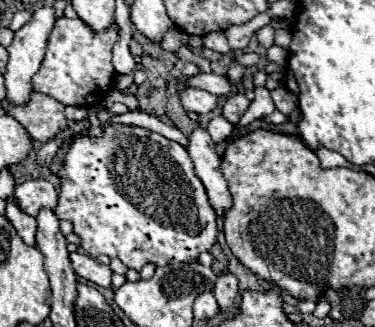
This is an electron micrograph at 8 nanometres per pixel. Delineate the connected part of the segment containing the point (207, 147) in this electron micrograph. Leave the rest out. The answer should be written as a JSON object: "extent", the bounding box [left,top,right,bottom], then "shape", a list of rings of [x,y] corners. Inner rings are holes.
{"extent":[188,124,230,214],"shape":[[[198,124],[188,140],[188,154],[194,162],[196,176],[202,180],[214,210],[218,214],[224,214],[224,210],[230,206],[230,192],[228,182],[220,172],[220,156],[216,154],[216,144],[212,142],[204,124]]]}

